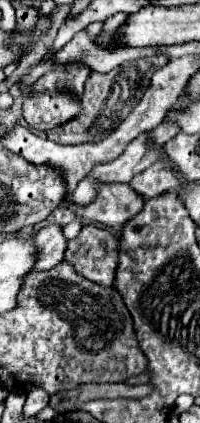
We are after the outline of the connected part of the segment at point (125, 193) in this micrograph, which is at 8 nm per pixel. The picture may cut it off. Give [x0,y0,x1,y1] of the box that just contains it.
[75,184,145,232]

